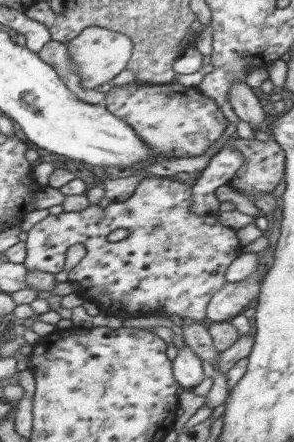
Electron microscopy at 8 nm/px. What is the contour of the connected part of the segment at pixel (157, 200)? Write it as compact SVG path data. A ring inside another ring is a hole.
M147 176L125 201L111 202L104 208L96 205L76 212L49 214L28 231L26 258L22 264L29 272L59 273L63 271L67 249L75 243L83 243L86 256L67 271L67 279L77 283L77 293L95 302L102 311L112 313L121 320L164 312L183 317L186 321L195 319L195 322L200 322L205 317L205 307L210 305L207 301L211 301L211 297L228 283L225 271L240 253L235 229L221 225L217 216L199 216L191 212L191 191L192 186L175 178ZM121 228L129 230L127 238L111 241L111 237L115 237L115 229Z

